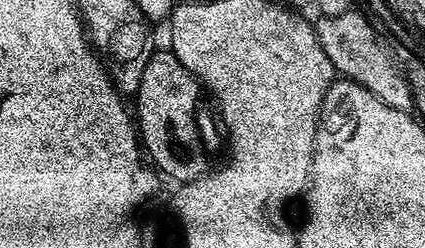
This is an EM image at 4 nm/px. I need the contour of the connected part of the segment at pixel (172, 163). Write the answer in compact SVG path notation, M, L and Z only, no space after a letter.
M155 50L152 51L149 62L145 62L145 74L141 74L139 89L133 94L133 100L135 100L133 116L137 121L137 131L146 159L164 177L166 177L165 175L172 176L175 182L190 182L201 172L201 168L199 168L201 141L196 120L196 113L201 106L199 105L199 92L201 93L199 81L196 80L193 73L185 70L185 66L181 66L179 59L170 50L163 50L163 52Z

